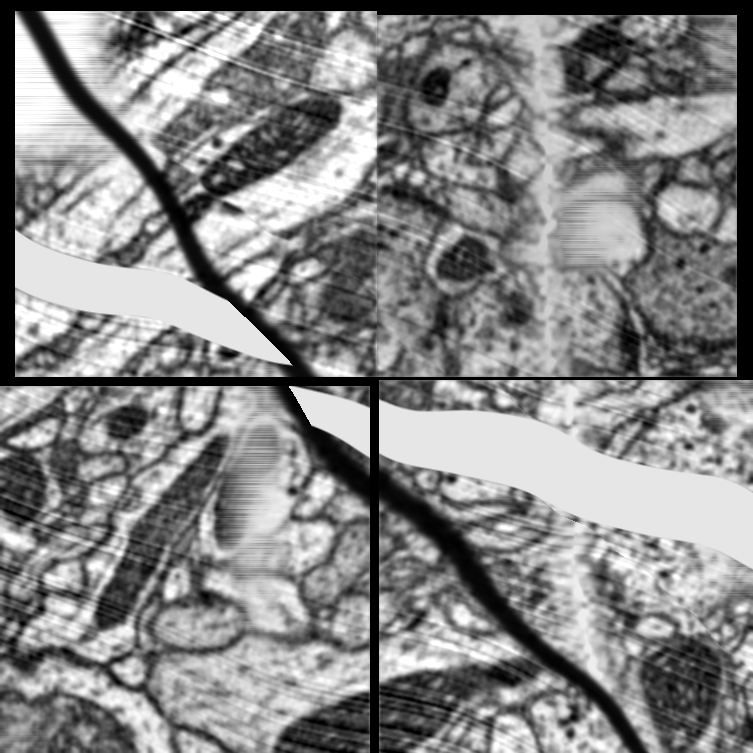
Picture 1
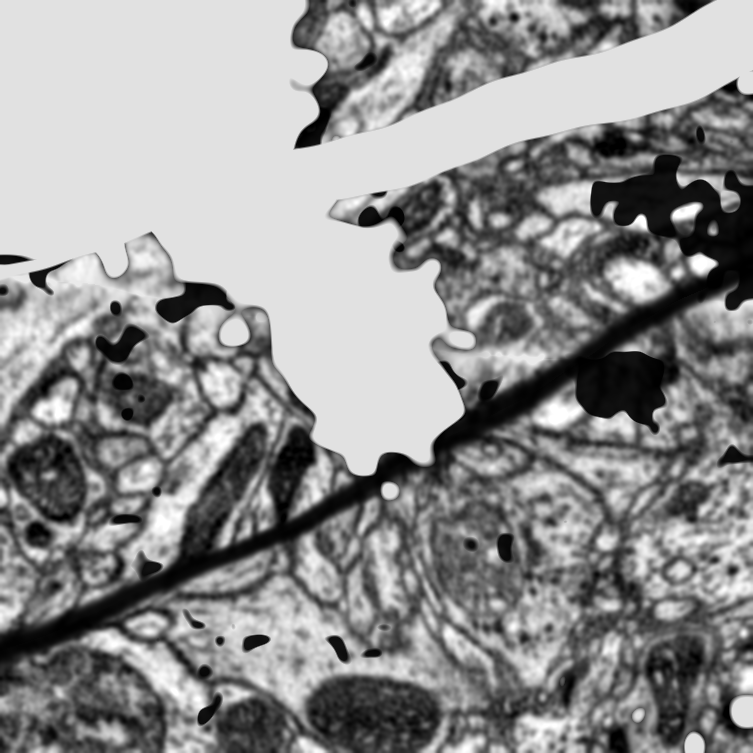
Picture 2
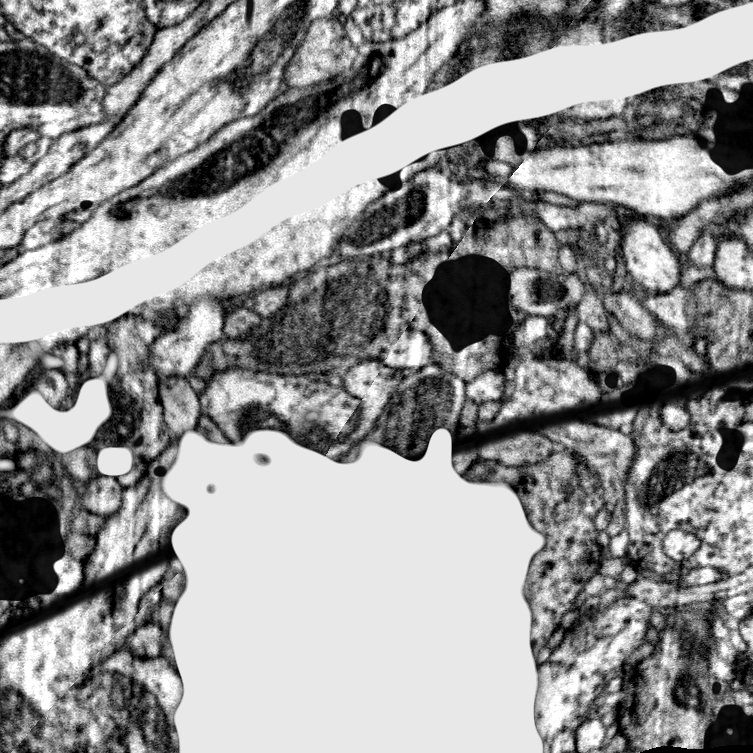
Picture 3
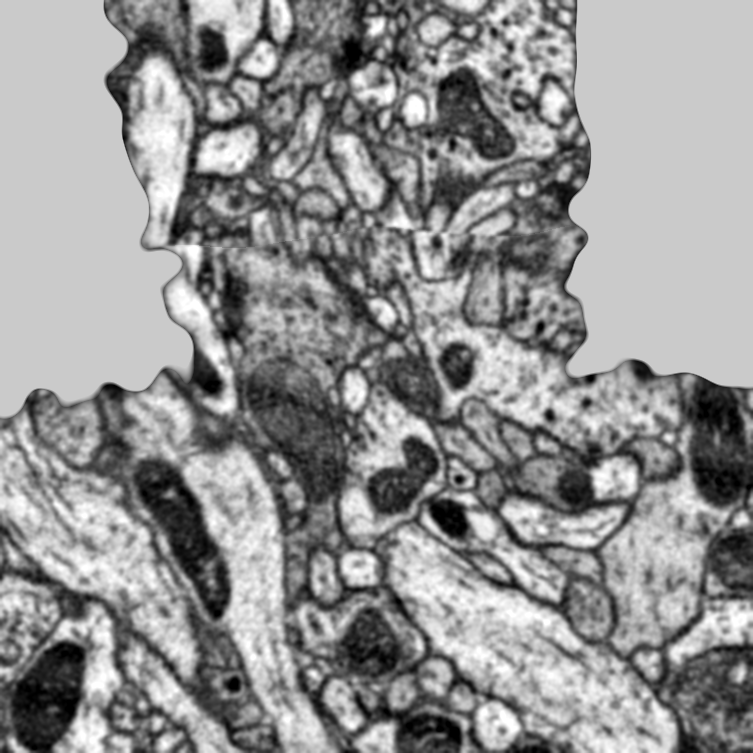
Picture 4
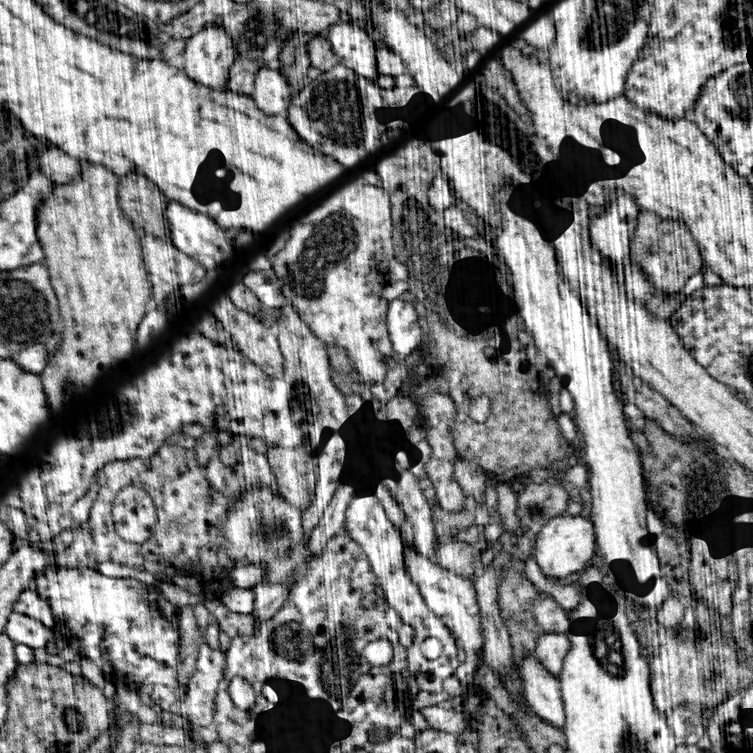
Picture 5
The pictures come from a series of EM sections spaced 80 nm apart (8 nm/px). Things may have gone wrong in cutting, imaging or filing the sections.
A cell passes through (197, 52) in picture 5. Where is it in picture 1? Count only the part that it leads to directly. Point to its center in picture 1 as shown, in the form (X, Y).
(65, 576)

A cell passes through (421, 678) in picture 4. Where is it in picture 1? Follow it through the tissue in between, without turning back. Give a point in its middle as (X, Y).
(106, 492)

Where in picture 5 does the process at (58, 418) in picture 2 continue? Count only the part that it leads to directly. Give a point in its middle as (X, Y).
(353, 48)

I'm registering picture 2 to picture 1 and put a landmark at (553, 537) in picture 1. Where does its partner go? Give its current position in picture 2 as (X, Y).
(547, 481)

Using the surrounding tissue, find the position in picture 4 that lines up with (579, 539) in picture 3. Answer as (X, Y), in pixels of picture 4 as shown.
(538, 204)

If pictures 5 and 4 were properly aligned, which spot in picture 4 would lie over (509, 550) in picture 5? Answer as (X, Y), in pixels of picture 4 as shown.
(275, 174)

